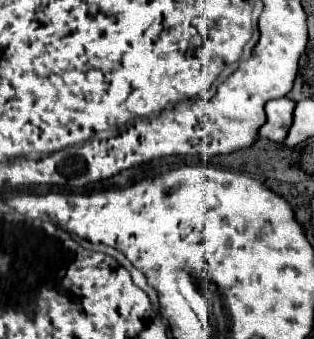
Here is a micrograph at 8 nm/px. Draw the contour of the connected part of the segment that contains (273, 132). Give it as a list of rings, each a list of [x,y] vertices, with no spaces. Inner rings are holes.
[[[288,98],[268,100],[266,102],[266,122],[258,128],[260,138],[280,142],[290,128],[290,118],[294,112],[294,102]]]

